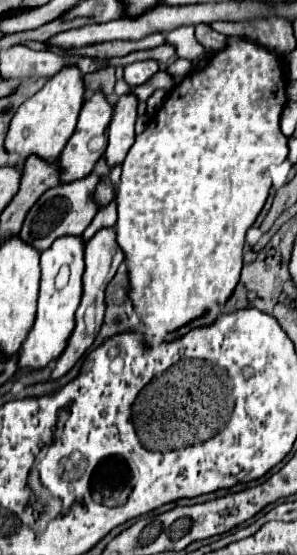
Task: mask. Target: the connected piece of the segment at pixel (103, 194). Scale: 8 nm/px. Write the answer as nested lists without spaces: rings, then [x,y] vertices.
[[[102,177],[102,185],[96,189],[96,201],[100,205],[106,205],[112,197],[114,197],[114,191],[112,191],[112,187],[108,183],[108,177]]]

